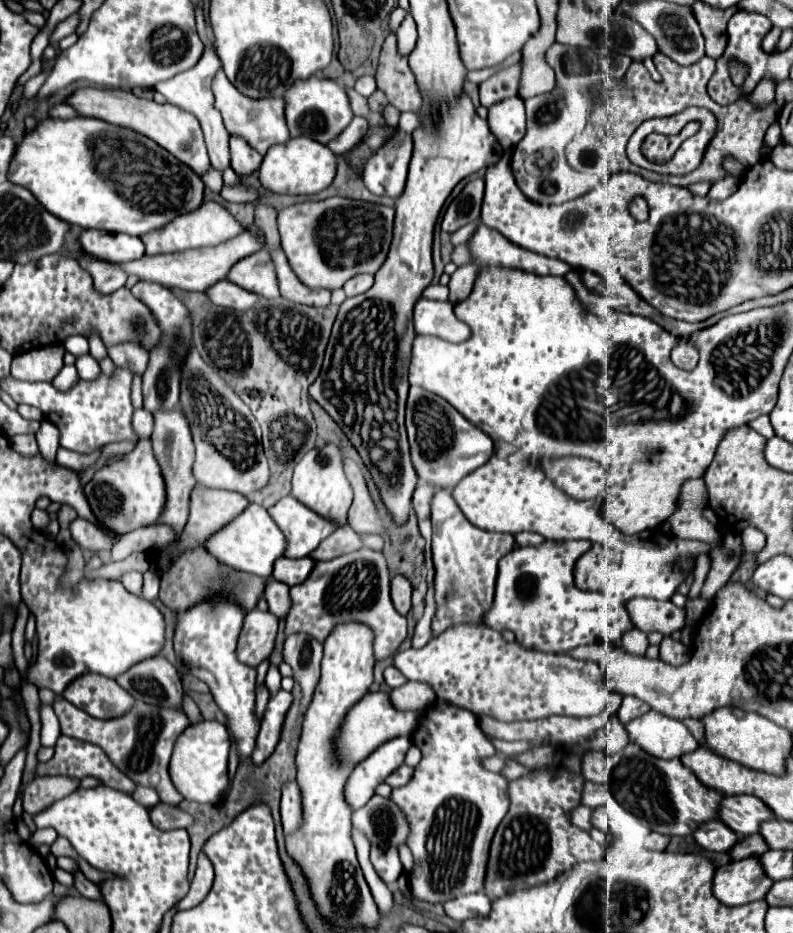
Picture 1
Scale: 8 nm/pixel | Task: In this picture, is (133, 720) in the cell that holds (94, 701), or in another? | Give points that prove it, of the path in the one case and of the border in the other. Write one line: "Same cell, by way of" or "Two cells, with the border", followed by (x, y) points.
Two cells, with the border (62, 695), (65, 700), (74, 704), (77, 708), (81, 708), (87, 714), (103, 720), (125, 715), (133, 707), (135, 699)

